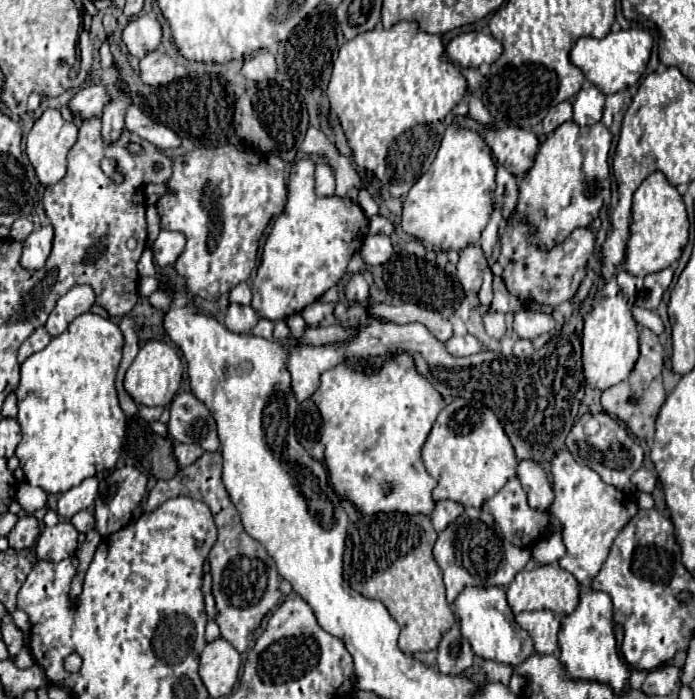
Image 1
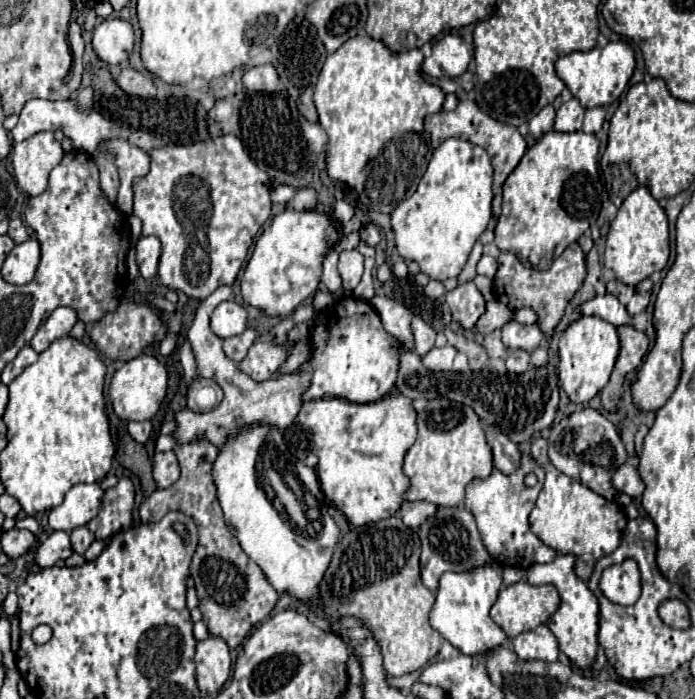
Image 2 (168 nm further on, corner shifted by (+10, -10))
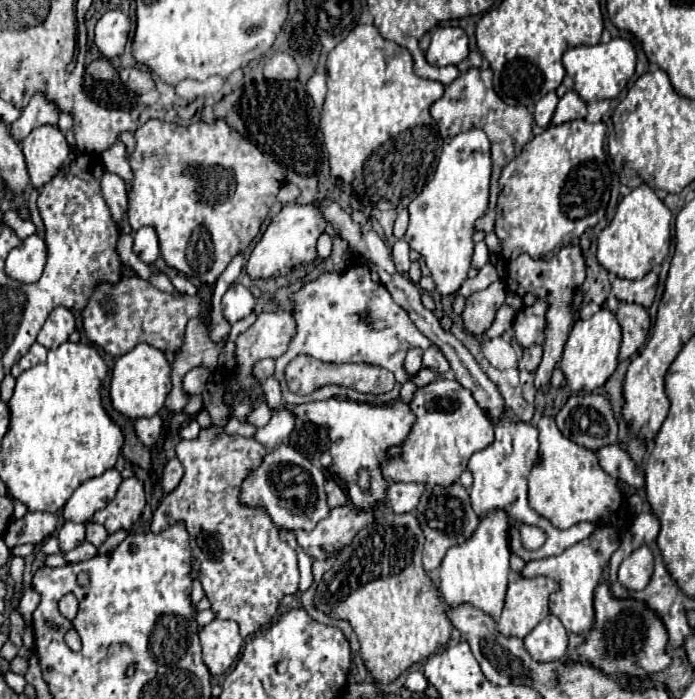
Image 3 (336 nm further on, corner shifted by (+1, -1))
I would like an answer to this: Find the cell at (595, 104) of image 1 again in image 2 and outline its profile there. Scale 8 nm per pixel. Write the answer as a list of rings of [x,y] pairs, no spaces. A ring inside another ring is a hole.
[[[570,99],[568,103],[564,103],[558,113],[556,113],[556,123],[554,123],[554,131],[562,131],[562,133],[572,133],[572,131],[580,131],[582,129],[582,119],[584,119],[586,109],[580,105],[578,99]]]

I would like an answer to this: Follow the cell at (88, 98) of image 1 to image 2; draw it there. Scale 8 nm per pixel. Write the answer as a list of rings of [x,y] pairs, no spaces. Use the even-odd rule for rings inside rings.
[[[30,99],[24,105],[22,113],[20,113],[18,125],[12,129],[12,137],[14,137],[14,143],[18,143],[18,141],[24,141],[24,139],[32,137],[34,133],[56,131],[56,129],[62,129],[64,135],[72,139],[74,149],[80,149],[80,151],[86,151],[86,153],[94,153],[94,149],[100,145],[102,139],[118,139],[118,137],[122,137],[122,131],[120,131],[120,127],[114,121],[106,119],[94,107],[78,109],[78,103],[74,99],[66,99],[66,101]]]

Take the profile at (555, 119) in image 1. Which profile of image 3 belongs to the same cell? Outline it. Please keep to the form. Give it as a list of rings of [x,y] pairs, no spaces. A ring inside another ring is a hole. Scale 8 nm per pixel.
[[[555,92],[545,94],[545,96],[537,102],[537,106],[535,106],[535,122],[537,122],[537,126],[547,128],[547,126],[551,124],[551,118],[553,118],[553,112],[555,112],[557,102],[559,102],[559,98],[557,98]]]

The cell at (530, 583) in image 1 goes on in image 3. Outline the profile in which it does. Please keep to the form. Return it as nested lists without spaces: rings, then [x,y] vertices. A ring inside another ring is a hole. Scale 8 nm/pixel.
[[[511,572],[505,608],[497,618],[497,630],[503,636],[525,638],[541,618],[549,616],[549,594],[557,588],[557,582],[547,576],[523,578]]]

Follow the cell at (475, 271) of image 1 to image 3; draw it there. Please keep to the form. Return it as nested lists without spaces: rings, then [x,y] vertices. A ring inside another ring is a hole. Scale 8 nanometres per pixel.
[[[493,282],[489,288],[471,294],[467,298],[467,306],[463,310],[463,324],[465,328],[473,334],[473,336],[481,336],[485,334],[493,320],[495,320],[495,312],[505,304],[505,282]]]

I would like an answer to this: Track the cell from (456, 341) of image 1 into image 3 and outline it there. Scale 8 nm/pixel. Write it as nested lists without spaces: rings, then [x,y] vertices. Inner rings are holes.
[[[431,346],[423,352],[423,368],[433,370],[437,376],[445,376],[449,372],[449,362],[437,346]]]

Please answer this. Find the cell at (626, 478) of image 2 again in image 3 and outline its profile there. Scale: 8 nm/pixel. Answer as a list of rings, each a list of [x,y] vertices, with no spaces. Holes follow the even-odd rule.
[[[603,446],[601,450],[595,452],[595,456],[599,458],[599,466],[615,480],[623,480],[629,486],[641,488],[643,486],[643,476],[637,472],[633,460],[629,458],[629,454],[619,448],[619,446]]]

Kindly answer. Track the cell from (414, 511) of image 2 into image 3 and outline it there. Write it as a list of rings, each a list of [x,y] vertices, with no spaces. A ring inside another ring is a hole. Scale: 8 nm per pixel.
[[[391,482],[387,486],[389,506],[393,506],[395,514],[411,512],[417,508],[423,490],[425,490],[425,486],[417,484],[417,482]]]

